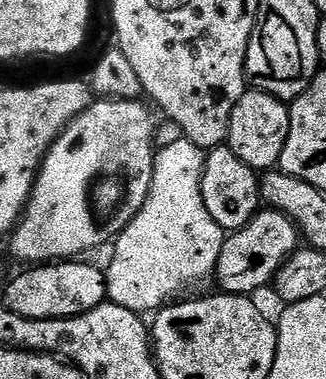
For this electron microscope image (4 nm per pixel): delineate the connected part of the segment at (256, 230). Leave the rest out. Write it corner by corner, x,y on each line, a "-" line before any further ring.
274,209
260,210
258,215
252,217
249,225
245,225
240,231
232,231
223,240
223,248
219,257
219,263
215,267
214,278
223,282
222,290
229,295
254,296
254,291
259,291
263,286
270,284
276,273
281,269
281,265
300,246
301,236
299,229
293,220
287,215
282,215
280,211

